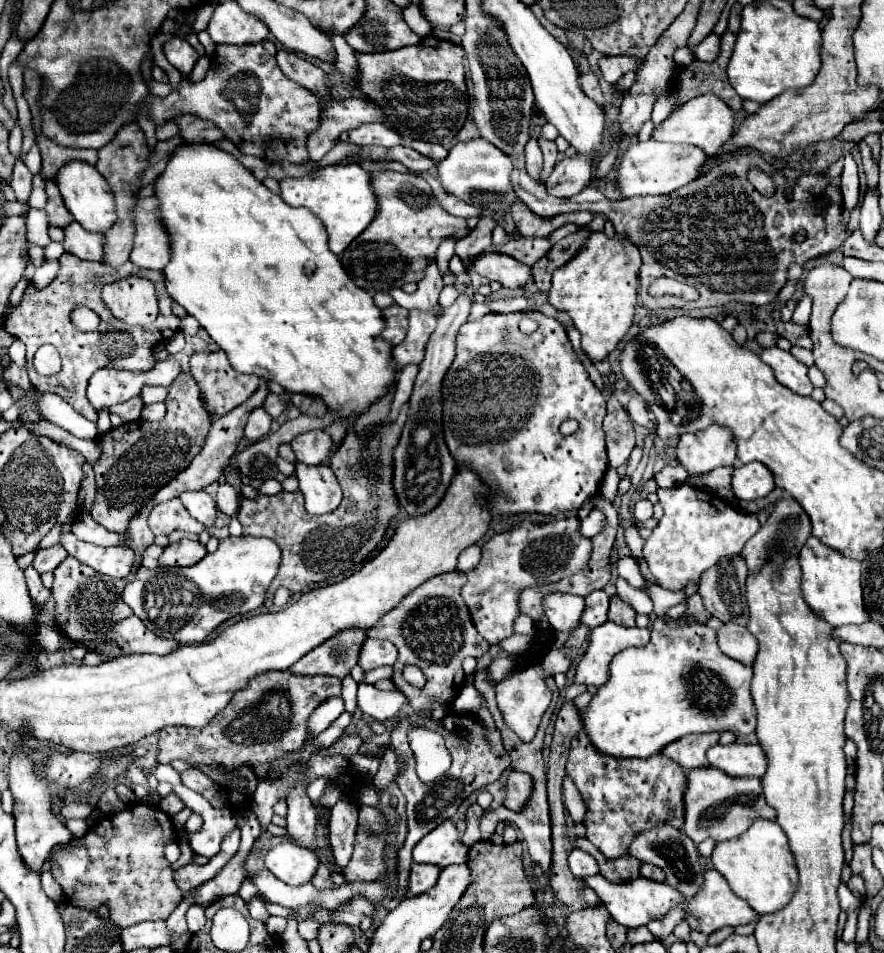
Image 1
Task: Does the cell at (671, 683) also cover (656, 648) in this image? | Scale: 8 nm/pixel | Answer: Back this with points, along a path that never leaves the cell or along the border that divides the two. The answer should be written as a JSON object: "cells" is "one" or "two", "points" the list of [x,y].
{"cells":"one","points":[[664,663]]}

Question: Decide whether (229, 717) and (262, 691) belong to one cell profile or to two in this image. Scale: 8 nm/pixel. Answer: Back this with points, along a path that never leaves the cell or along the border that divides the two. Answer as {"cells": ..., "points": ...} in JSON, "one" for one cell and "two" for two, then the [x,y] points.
{"cells":"one","points":[[229,715]]}

